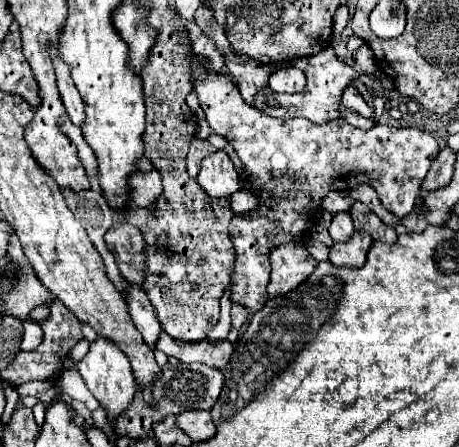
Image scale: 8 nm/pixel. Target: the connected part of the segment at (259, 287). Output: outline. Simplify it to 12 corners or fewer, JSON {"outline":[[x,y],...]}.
{"outline":[[188,51],[214,133],[260,199],[236,217],[232,301],[268,299],[268,253],[334,189],[370,183],[406,217],[436,139],[276,119]]}

